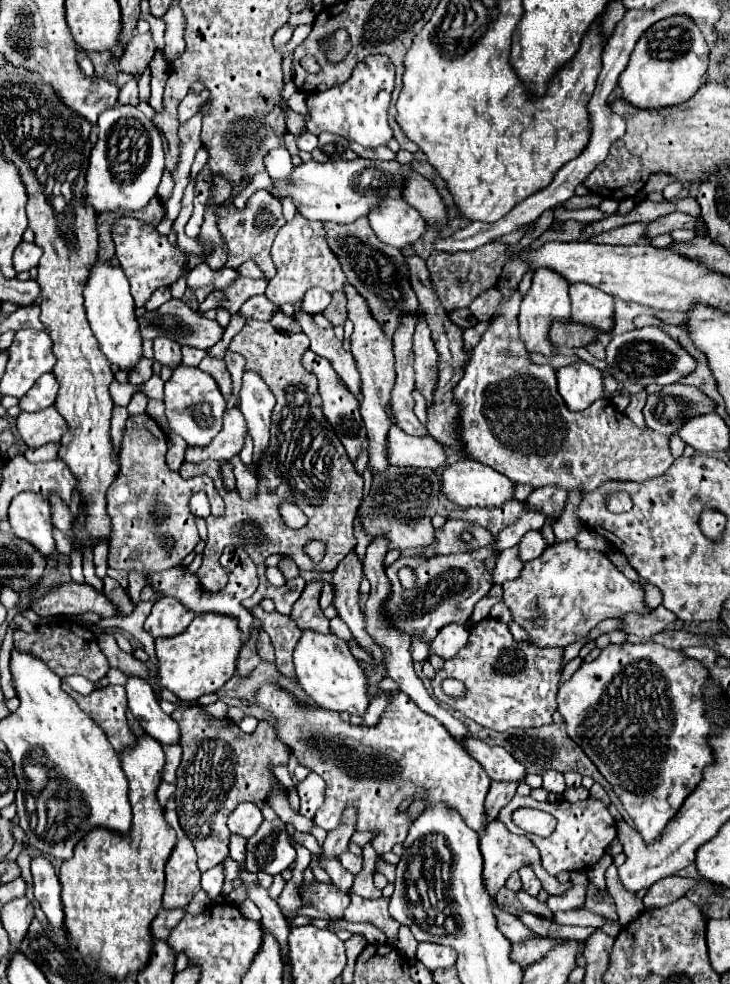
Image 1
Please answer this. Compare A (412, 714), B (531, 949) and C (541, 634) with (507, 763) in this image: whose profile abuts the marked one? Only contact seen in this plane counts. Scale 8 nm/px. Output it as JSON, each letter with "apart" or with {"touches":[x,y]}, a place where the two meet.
{"A":{"touches":[475,760]},"B":"apart","C":"apart"}

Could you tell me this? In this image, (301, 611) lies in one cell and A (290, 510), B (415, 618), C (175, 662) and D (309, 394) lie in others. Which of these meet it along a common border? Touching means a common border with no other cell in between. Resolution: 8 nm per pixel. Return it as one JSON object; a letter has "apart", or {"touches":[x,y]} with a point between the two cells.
{"A":"apart","B":"apart","C":"apart","D":{"touches":[297,599]}}

